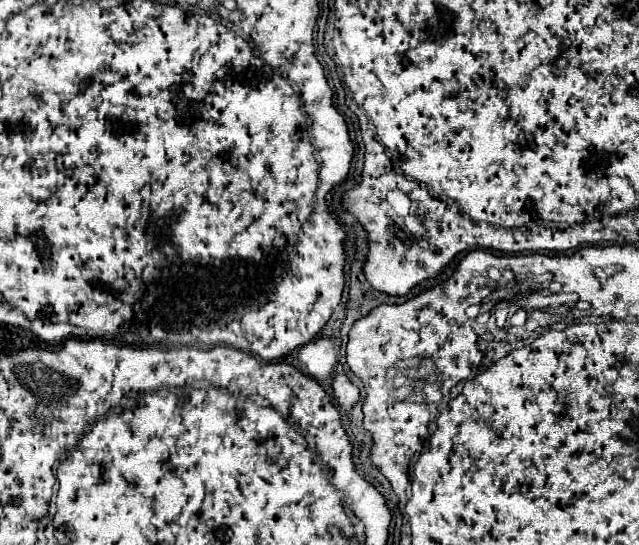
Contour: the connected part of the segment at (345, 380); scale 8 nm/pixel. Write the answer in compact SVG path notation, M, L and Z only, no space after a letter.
M337 373L335 379L333 379L333 391L335 391L335 397L339 401L339 405L343 409L351 409L361 397L359 397L359 389L351 383L351 379L343 373Z

